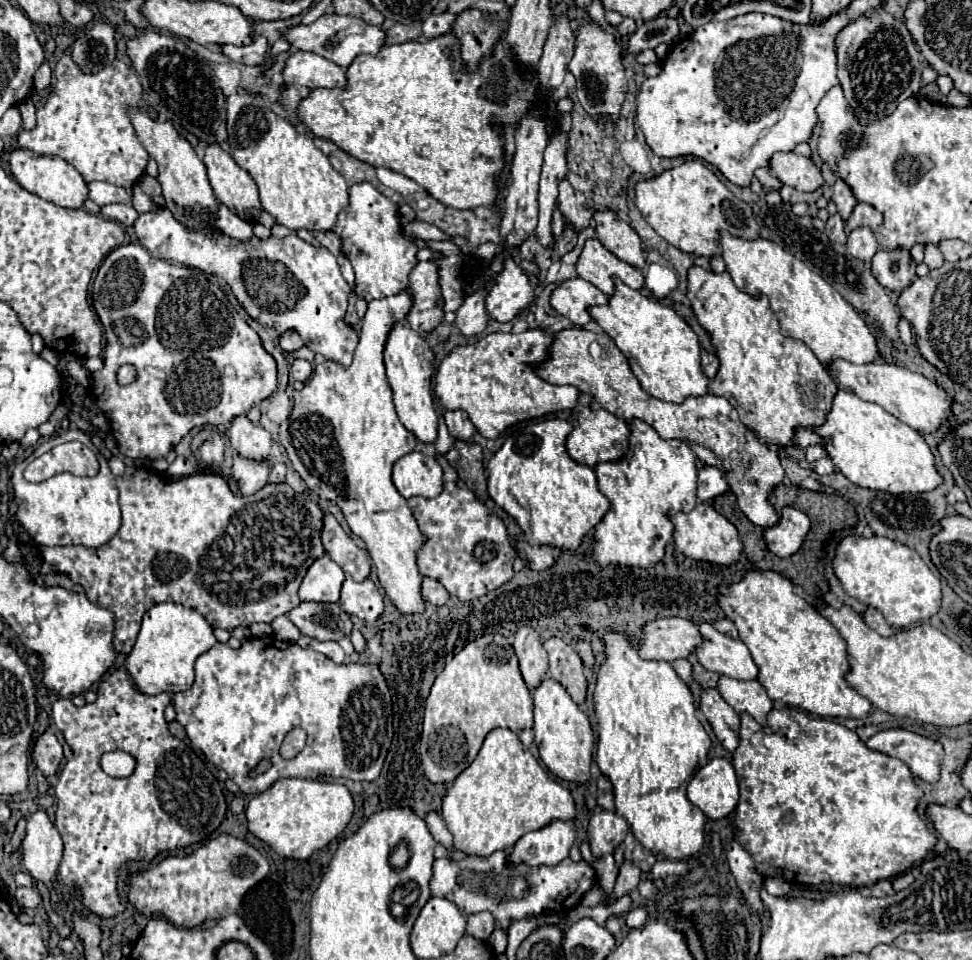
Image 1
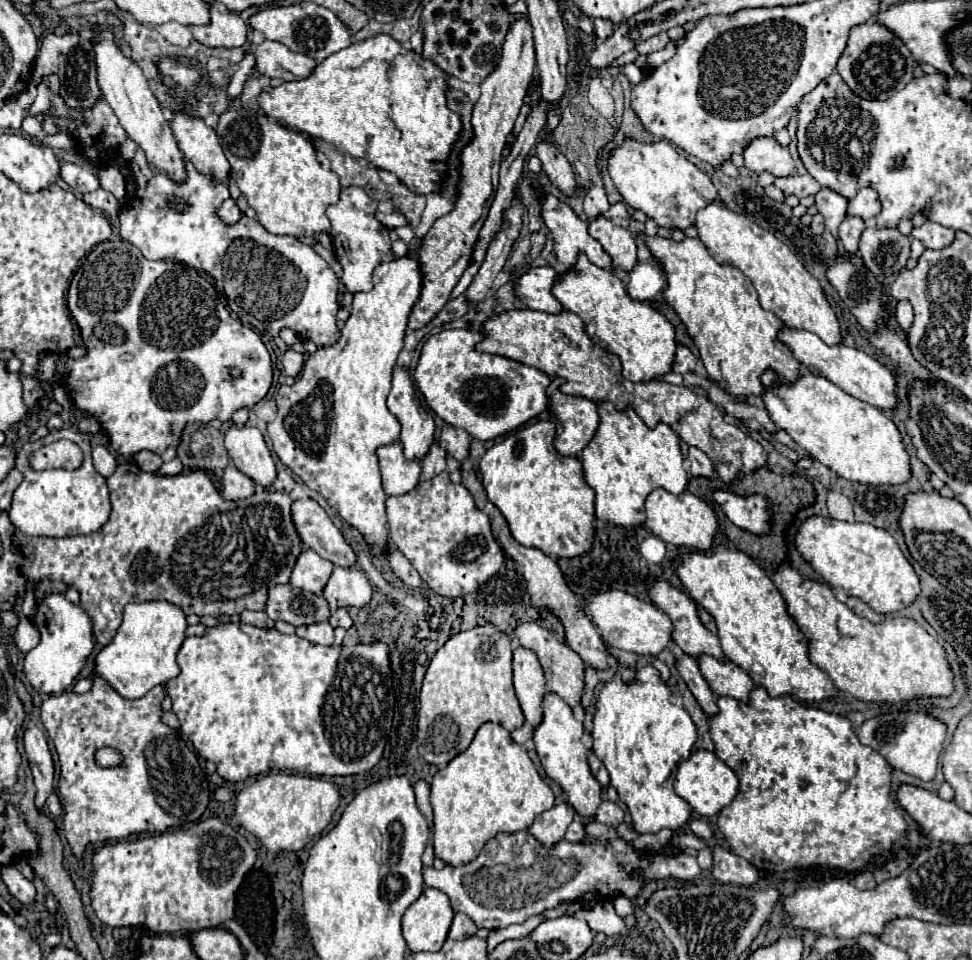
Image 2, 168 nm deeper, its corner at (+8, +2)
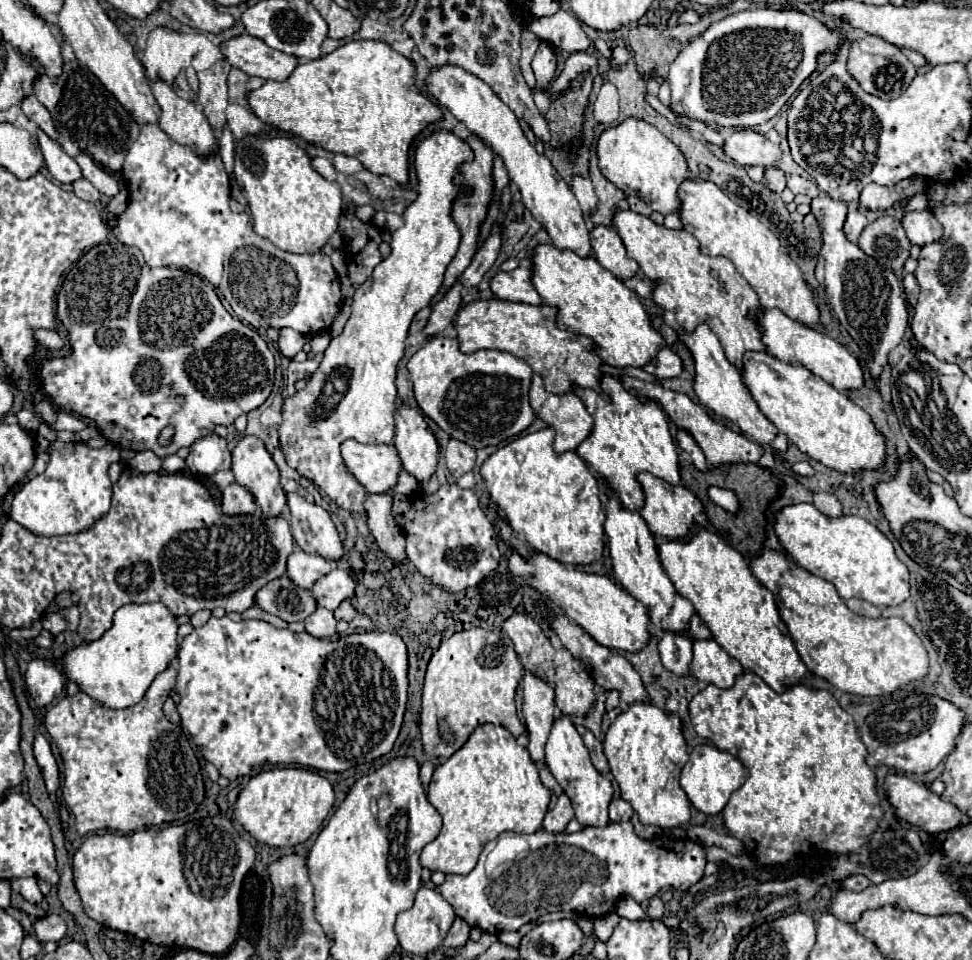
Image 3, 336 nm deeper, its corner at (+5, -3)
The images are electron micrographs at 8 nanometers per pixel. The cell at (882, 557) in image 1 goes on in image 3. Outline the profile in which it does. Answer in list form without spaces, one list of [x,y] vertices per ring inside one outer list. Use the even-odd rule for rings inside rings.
[[[799,503],[799,505],[785,507],[777,513],[775,533],[781,539],[781,545],[785,547],[787,555],[797,565],[801,565],[809,573],[833,583],[837,593],[843,599],[859,597],[859,599],[865,599],[865,601],[869,601],[877,607],[901,605],[905,599],[909,599],[909,571],[907,571],[907,567],[895,555],[893,543],[875,525],[871,525],[863,517],[843,515],[843,517],[837,517],[837,519],[829,519],[821,511],[817,511],[813,505]]]

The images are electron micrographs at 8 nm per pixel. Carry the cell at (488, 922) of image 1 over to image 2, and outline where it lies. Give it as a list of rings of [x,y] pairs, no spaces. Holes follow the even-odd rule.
[[[456,912],[454,920],[452,920],[452,926],[450,926],[450,932],[448,932],[448,938],[452,938],[452,940],[464,940],[464,938],[474,936],[476,930],[478,928],[474,926],[474,922],[466,914]]]

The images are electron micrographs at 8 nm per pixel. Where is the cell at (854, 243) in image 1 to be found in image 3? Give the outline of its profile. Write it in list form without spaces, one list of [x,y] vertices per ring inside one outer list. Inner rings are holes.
[[[851,207],[849,209],[849,215],[847,215],[847,221],[845,221],[845,237],[851,241],[851,243],[857,243],[861,231],[869,225],[867,217],[863,211],[859,211],[857,207]]]

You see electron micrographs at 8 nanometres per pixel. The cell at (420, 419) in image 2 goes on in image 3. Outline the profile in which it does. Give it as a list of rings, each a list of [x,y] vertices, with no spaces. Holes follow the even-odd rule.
[[[399,403],[395,411],[395,447],[401,455],[403,469],[419,481],[427,481],[435,473],[439,457],[437,439],[425,415],[405,403]]]

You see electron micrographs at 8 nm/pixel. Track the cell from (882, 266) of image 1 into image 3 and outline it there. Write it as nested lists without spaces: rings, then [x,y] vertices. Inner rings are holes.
[[[883,215],[863,229],[859,237],[859,249],[873,257],[881,267],[897,273],[909,259],[911,243],[901,221],[897,217]]]

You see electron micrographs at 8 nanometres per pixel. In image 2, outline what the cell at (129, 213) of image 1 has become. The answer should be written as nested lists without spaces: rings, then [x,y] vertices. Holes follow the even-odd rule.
[[[98,188],[98,190],[90,192],[90,194],[84,194],[82,200],[84,200],[88,206],[92,206],[92,208],[96,208],[96,210],[102,210],[102,212],[106,212],[106,214],[110,214],[110,216],[116,216],[118,210],[120,210],[116,198],[114,198],[110,192],[102,190],[102,188]]]

